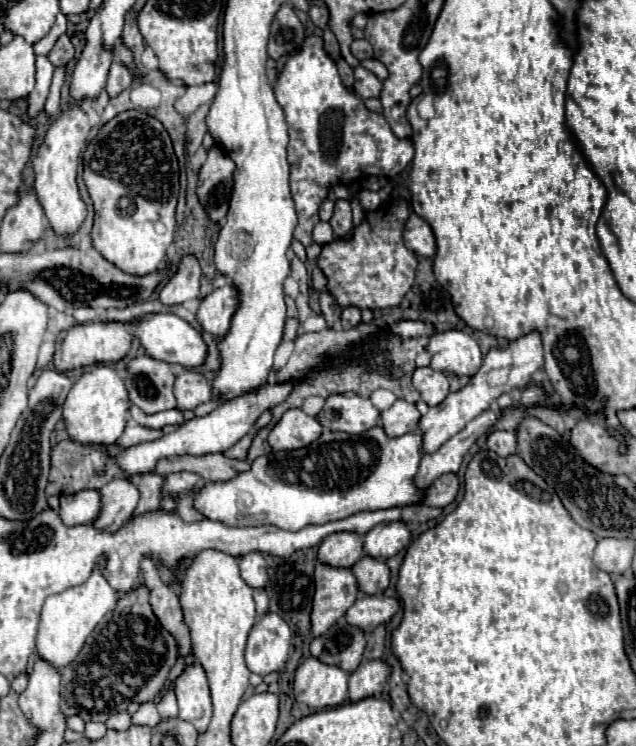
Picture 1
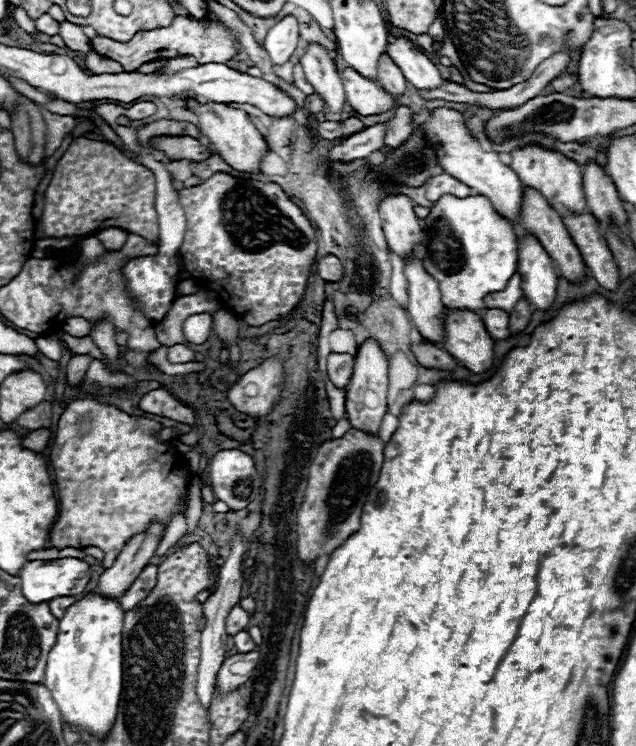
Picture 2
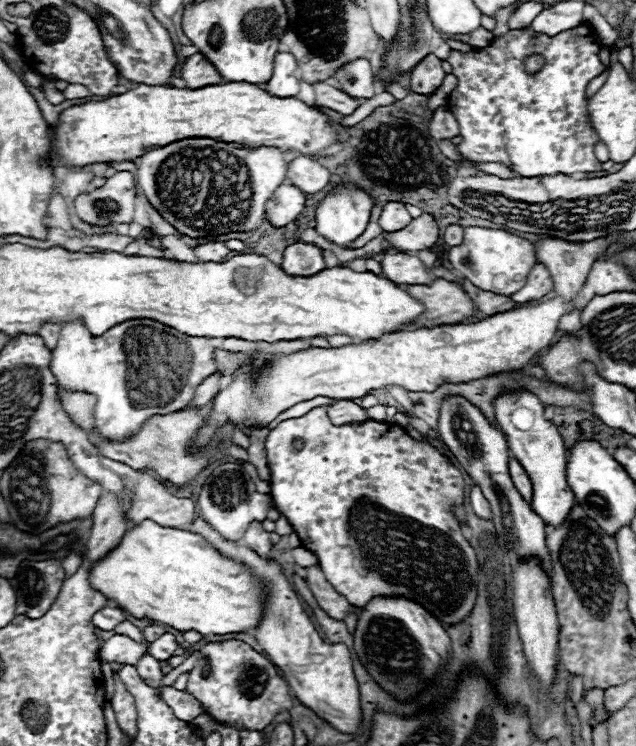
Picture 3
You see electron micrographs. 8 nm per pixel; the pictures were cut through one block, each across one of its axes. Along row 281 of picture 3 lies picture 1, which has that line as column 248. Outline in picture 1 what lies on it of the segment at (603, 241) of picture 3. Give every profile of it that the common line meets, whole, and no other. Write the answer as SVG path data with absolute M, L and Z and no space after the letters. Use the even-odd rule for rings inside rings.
M248 552L240 558L240 576L250 588L262 588L268 582L266 560L260 552Z

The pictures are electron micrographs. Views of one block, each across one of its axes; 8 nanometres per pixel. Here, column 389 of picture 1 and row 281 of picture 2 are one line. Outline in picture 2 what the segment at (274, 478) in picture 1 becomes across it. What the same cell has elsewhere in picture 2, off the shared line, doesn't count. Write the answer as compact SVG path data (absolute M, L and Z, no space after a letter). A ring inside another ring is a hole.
M442 196L424 220L422 264L438 282L442 304L448 310L482 312L484 296L504 290L518 268L516 232L484 196Z

